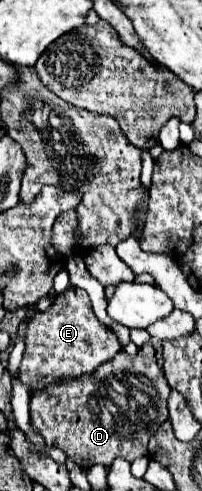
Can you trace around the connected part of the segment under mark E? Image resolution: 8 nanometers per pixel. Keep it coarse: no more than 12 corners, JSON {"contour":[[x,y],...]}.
{"contour":[[69,287],[29,319],[19,381],[33,395],[91,375],[121,345]]}

